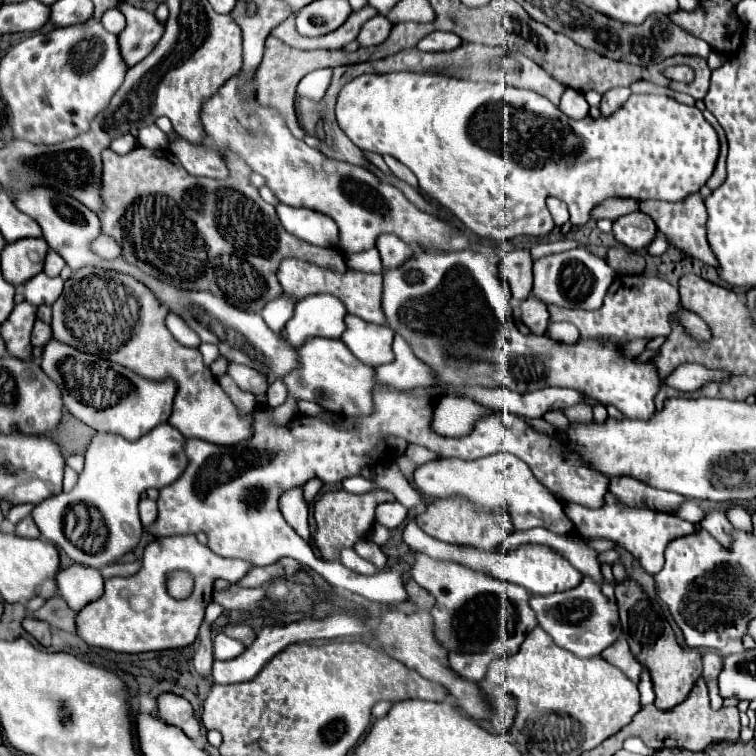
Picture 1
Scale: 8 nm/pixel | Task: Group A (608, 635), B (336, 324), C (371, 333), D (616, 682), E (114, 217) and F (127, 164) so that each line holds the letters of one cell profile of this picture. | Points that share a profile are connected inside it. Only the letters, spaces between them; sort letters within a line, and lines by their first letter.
A
B
C
D
E F

